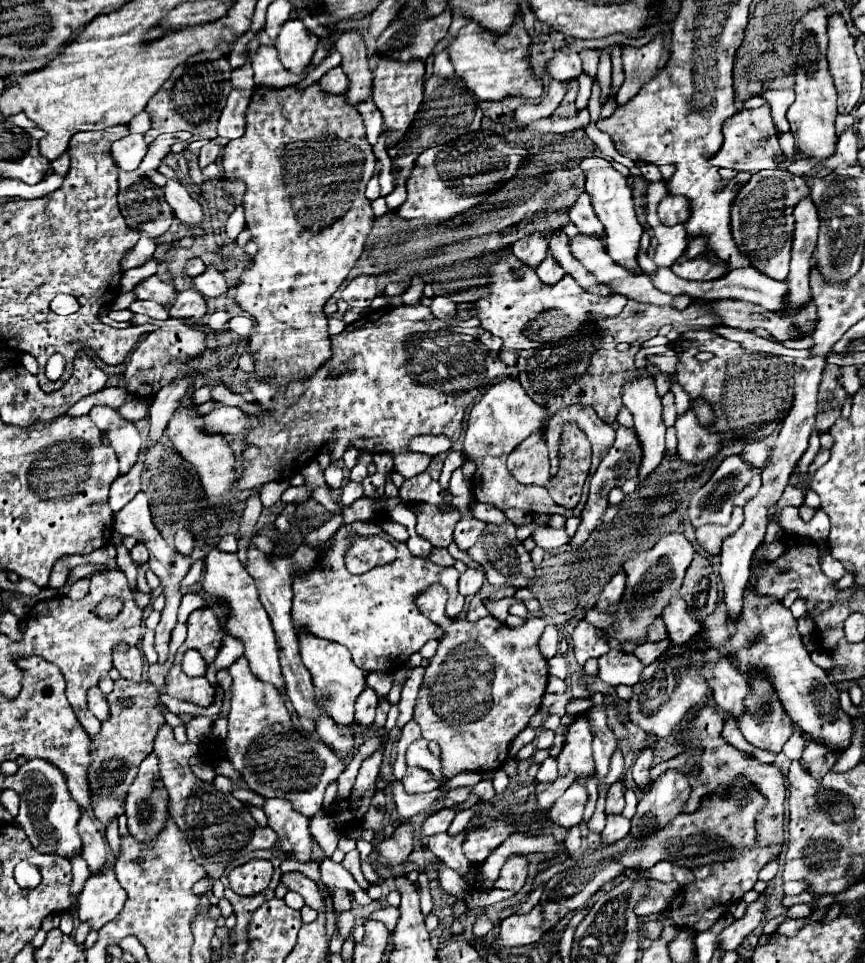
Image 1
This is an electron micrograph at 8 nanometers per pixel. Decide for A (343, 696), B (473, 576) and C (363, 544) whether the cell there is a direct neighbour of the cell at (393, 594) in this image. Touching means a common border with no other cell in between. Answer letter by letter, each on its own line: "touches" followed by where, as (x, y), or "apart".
A: touches (336, 643)
B: touches (458, 588)
C: touches (373, 567)

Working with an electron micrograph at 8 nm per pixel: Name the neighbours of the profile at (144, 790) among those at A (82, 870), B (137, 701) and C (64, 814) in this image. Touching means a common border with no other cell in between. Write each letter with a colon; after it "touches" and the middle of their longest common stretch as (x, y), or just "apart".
A: apart
B: touches (133, 781)
C: apart

